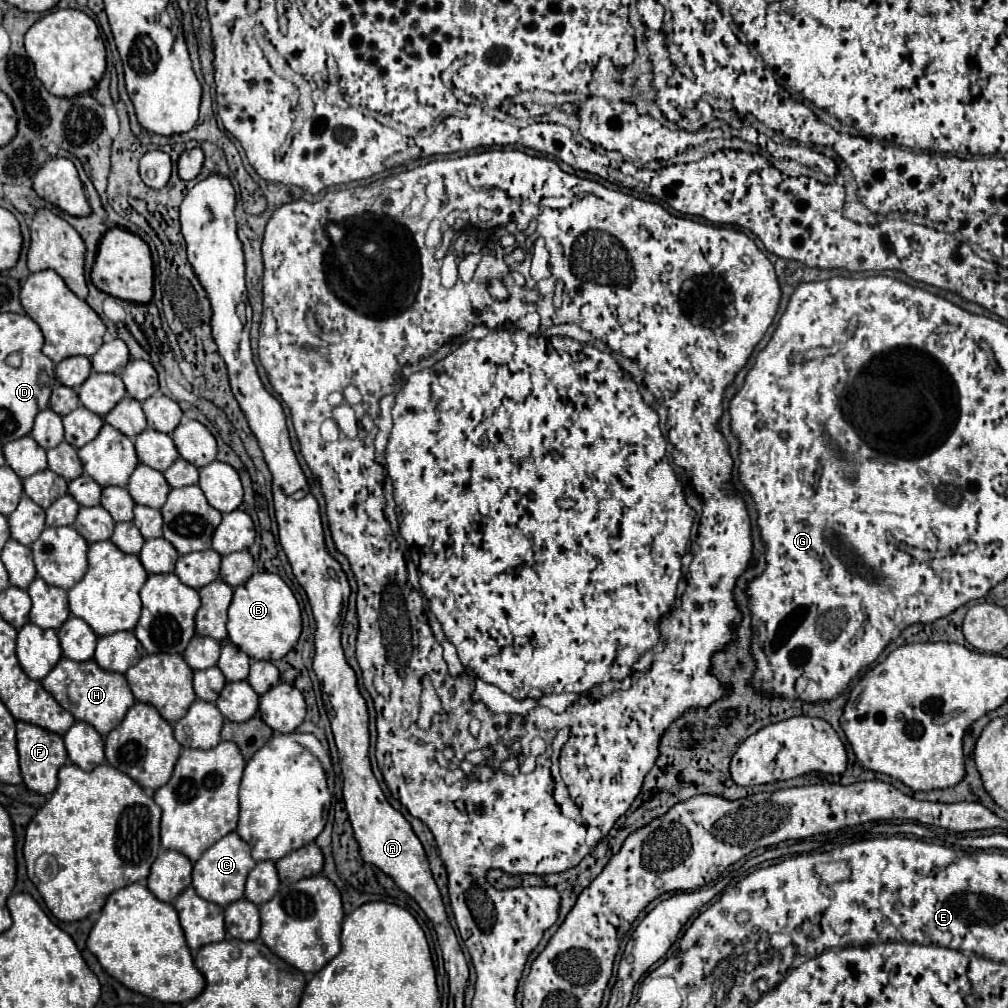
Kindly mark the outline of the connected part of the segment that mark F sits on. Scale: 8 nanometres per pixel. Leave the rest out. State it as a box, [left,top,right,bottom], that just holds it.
[17,721,67,795]

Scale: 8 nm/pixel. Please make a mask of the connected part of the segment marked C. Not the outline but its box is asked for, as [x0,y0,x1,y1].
[193,833,255,907]

